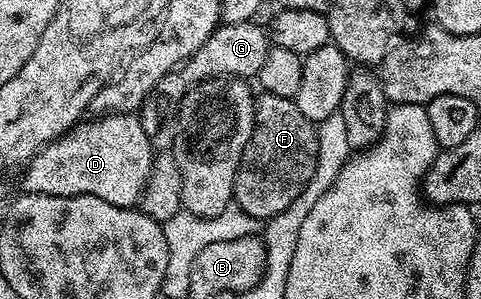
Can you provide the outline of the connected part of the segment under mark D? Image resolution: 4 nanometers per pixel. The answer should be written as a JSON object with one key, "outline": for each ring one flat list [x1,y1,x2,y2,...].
{"outline":[[110,112,96,119,100,120,85,119,75,124,69,132,47,144,23,169,23,191,41,192,51,196,97,196,114,206,137,207,148,190,148,179,152,173,153,137,148,136,142,128,139,115,131,112]]}

